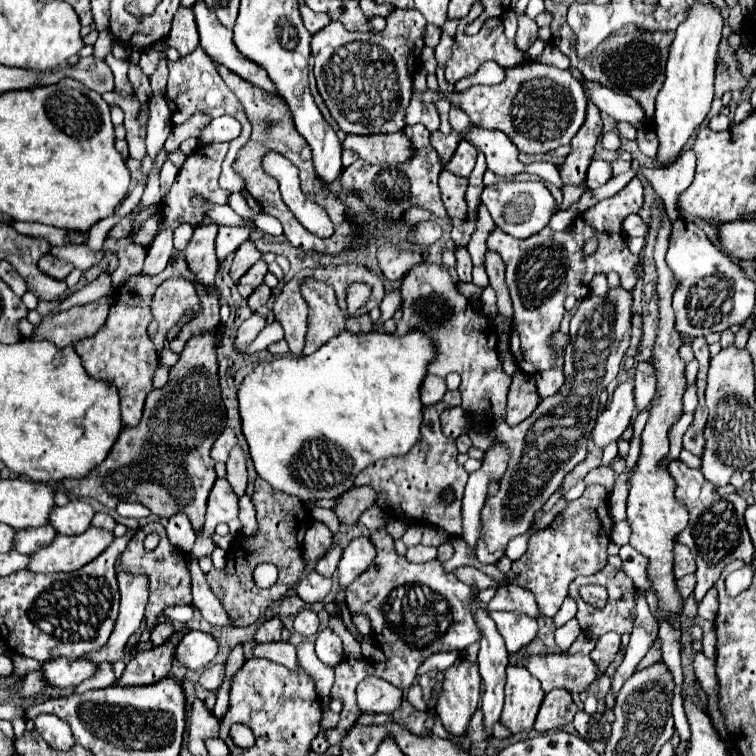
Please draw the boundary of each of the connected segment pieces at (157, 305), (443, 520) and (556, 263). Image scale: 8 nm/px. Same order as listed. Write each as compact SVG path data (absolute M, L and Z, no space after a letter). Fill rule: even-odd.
M182 276L164 280L158 286L150 308L152 308L154 320L160 324L158 332L152 338L158 350L164 348L168 330L174 328L186 316L186 312L190 312L194 318L202 314L202 304L198 302L194 284Z
M448 390L446 396L432 406L424 408L424 422L422 422L422 442L416 444L408 454L398 456L398 458L388 458L382 462L372 464L370 468L362 470L356 476L356 482L368 484L380 492L386 492L386 508L394 512L394 516L402 508L402 518L412 518L416 522L422 522L428 512L428 524L444 528L452 536L460 536L462 532L462 522L460 522L460 504L462 504L462 494L464 486L468 480L468 472L458 466L456 456L456 440L448 438L442 428L440 428L440 414L452 406L460 406L460 392L458 390ZM444 488L452 488L456 492L456 500L450 504L450 510L446 504L438 502L438 496Z
M632 178L612 198L578 214L572 226L562 232L554 232L550 230L550 226L546 226L538 234L532 234L524 240L508 236L500 228L494 228L490 232L486 240L488 250L498 252L506 264L506 284L514 306L510 352L522 372L536 374L551 368L564 369L564 350L554 350L550 345L550 338L554 332L558 332L564 318L566 296L576 296L576 300L584 300L590 294L592 278L596 274L610 272L616 272L620 276L626 290L632 290L636 286L634 266L638 264L640 256L632 254L628 250L628 244L624 244L622 222L626 216L636 214L642 208L642 202L642 182L638 178ZM590 238L598 240L598 248L594 254L584 254L584 246Z

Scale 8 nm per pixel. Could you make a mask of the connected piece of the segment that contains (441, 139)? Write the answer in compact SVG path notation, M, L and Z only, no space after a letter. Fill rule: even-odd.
M440 130L438 132L432 132L432 148L438 152L438 158L440 158L440 164L442 164L442 168L450 162L450 156L454 156L454 150L456 150L456 146L458 146L458 142L460 142L460 136L456 134L456 132L452 132L452 134L442 134Z

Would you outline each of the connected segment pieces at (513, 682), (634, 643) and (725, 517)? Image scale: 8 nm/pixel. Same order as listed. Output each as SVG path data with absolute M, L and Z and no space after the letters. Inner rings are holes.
M508 666L506 676L506 702L500 724L508 728L510 734L530 732L544 698L544 690L524 666Z
M638 592L636 594L636 622L634 622L634 630L630 634L630 644L628 644L622 664L618 666L618 670L614 672L614 678L612 678L614 698L618 696L618 690L622 688L622 684L634 674L638 662L648 652L648 646L656 636L658 636L658 622L652 616L652 612L644 600L644 592Z
M672 460L668 464L670 476L676 480L676 500L682 500L682 504L688 508L690 512L690 522L688 526L676 536L676 540L684 546L688 546L692 550L692 556L696 556L696 590L694 596L700 602L704 598L704 594L708 592L708 588L714 586L714 582L720 578L720 572L726 568L728 562L742 558L746 562L752 560L754 554L754 546L750 542L748 530L746 530L746 522L744 522L744 512L748 508L746 500L732 492L728 496L720 496L716 486L712 482L708 482L700 470L688 468L682 460Z

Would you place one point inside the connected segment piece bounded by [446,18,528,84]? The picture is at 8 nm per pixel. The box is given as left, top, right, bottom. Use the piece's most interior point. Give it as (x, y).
(490, 43)

